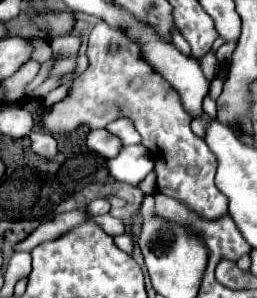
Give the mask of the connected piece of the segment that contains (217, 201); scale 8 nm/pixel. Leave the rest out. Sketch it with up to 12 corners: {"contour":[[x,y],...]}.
{"contour":[[100,21],[50,133],[130,117],[158,193],[228,213],[216,155],[130,35]]}

